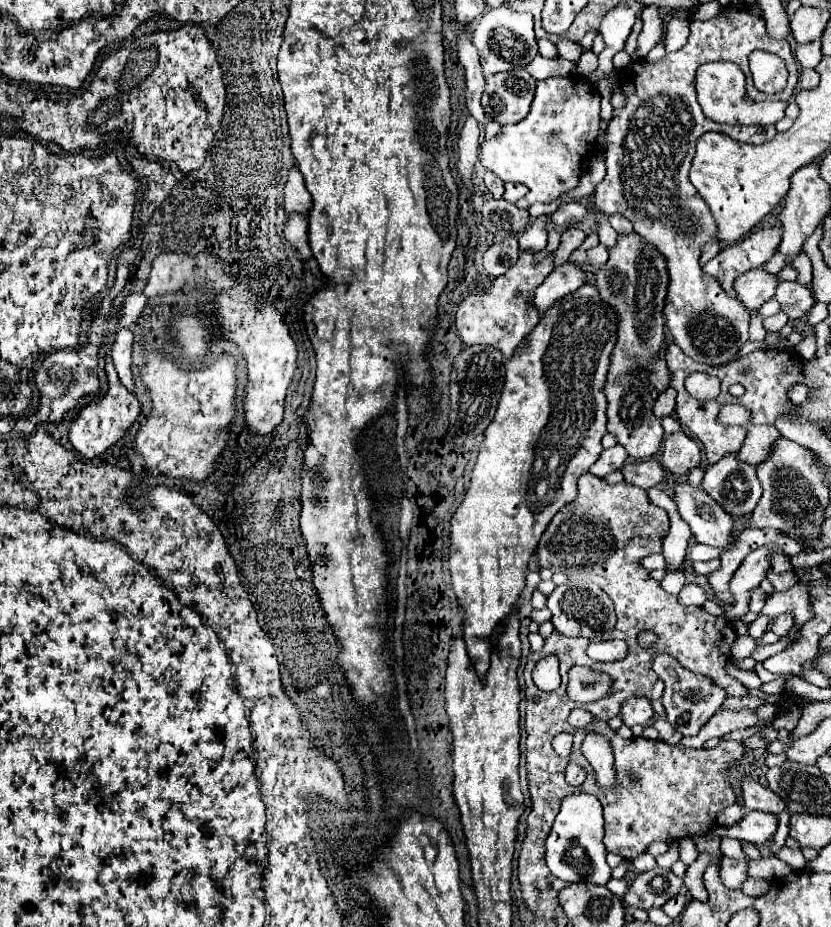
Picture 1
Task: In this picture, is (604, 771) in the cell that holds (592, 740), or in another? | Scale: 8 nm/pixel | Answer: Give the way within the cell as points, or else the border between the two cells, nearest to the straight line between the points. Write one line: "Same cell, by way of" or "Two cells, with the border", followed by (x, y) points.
Same cell, by way of (605, 769)

